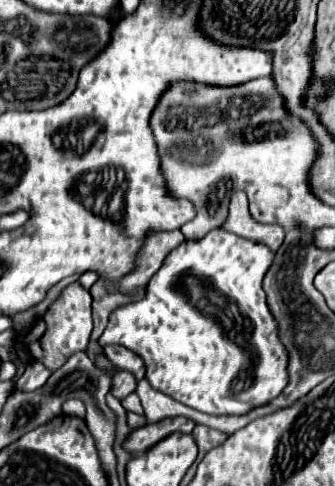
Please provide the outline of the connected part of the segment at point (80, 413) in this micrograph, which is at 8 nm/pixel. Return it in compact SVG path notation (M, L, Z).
M68 399L66 402L64 402L62 411L65 415L69 416L77 416L80 418L84 418L85 416L84 404L78 399Z

